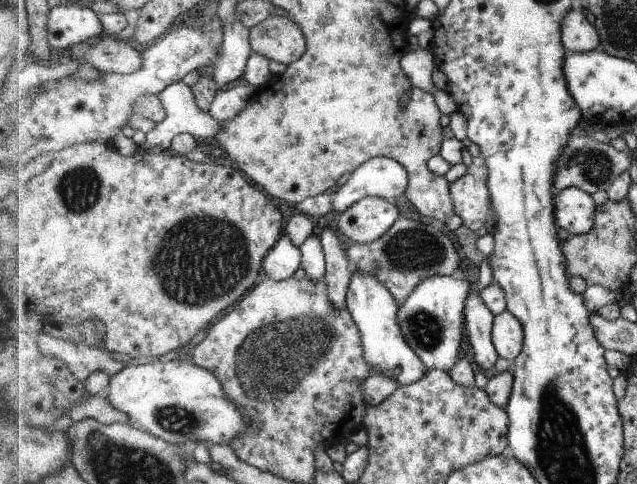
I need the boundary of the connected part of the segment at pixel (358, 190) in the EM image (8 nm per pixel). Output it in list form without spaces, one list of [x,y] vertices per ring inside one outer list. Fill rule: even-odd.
[[[377,156],[368,160],[332,194],[332,213],[326,218],[331,218],[335,212],[341,214],[349,210],[358,200],[368,196],[396,200],[406,194],[409,180],[406,168],[390,157]]]

